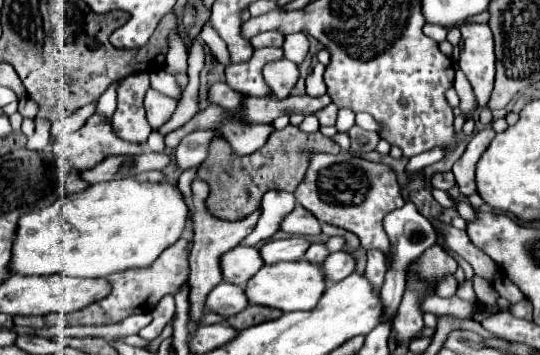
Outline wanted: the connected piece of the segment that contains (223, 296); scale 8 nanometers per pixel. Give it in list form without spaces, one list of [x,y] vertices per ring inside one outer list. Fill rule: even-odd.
[[[219,283],[211,295],[207,297],[207,307],[213,313],[231,317],[235,313],[241,313],[249,305],[249,299],[245,295],[245,289],[233,283]]]

